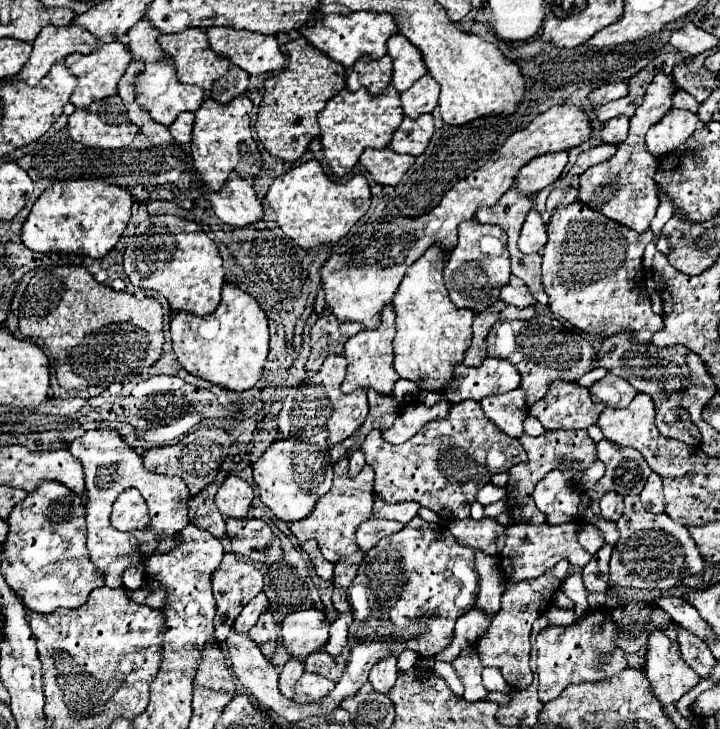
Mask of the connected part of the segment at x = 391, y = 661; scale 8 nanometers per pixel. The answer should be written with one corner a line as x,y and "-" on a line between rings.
388,657
386,661
380,661
378,665
372,667
370,671
370,683
374,691
388,695
390,689
394,687
394,681
398,677
398,667
396,667
396,657

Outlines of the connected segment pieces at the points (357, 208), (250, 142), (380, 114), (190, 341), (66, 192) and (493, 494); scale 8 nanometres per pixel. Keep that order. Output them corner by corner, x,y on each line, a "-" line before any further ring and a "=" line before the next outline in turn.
306,161
288,173
274,179
266,195
270,207
276,211
280,229
296,241
302,249
334,243
348,235
352,225
370,207
370,187
364,175
354,175
348,183
334,183
320,167
318,161
=
246,95
236,97
230,105
220,105
214,99
206,99
196,111
190,155
194,161
194,169
200,175
202,183
208,187
208,191
220,191
232,171
236,171
242,179
258,177
262,169
262,155
256,141
252,139
250,111
252,101
=
392,85
382,95
370,95
366,89
356,93
342,89
338,95
334,95
318,117
322,129
320,141
332,173
336,177
344,177
358,163
364,149
384,149
392,141
392,133
398,129
402,119
404,111
400,107
400,93
=
224,285
218,309
206,317
190,313
174,313
170,323
172,347
178,363
204,381
210,381
228,391
252,389
262,377
268,355
268,323
266,315
254,297
234,285
=
94,179
55,181
34,203
22,227
22,243
38,253
82,253
102,259
120,239
130,221
130,191
=
488,483
488,485
484,485
480,491
478,491
478,495
476,495
476,501
480,503
480,505
490,505
490,503
496,503
496,501
500,501
502,497
506,497
506,491
504,489
500,489
500,487
494,487
492,483

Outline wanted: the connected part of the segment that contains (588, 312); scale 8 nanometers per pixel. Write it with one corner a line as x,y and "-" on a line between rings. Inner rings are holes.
582,201
554,209
542,255
542,283
550,297
548,309
588,335
606,339
626,331
634,343
648,345
652,335
664,325
662,315
654,315
650,309
642,271
644,247
652,239
652,231
638,233
626,229
592,211
-
630,263
636,265
630,267

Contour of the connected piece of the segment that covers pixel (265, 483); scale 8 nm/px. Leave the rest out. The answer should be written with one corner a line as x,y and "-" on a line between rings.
326,431
308,439
284,439
270,445
270,449
254,465
254,483
258,485
260,501
280,521
292,523
306,519
318,501
332,487
332,461
326,445

